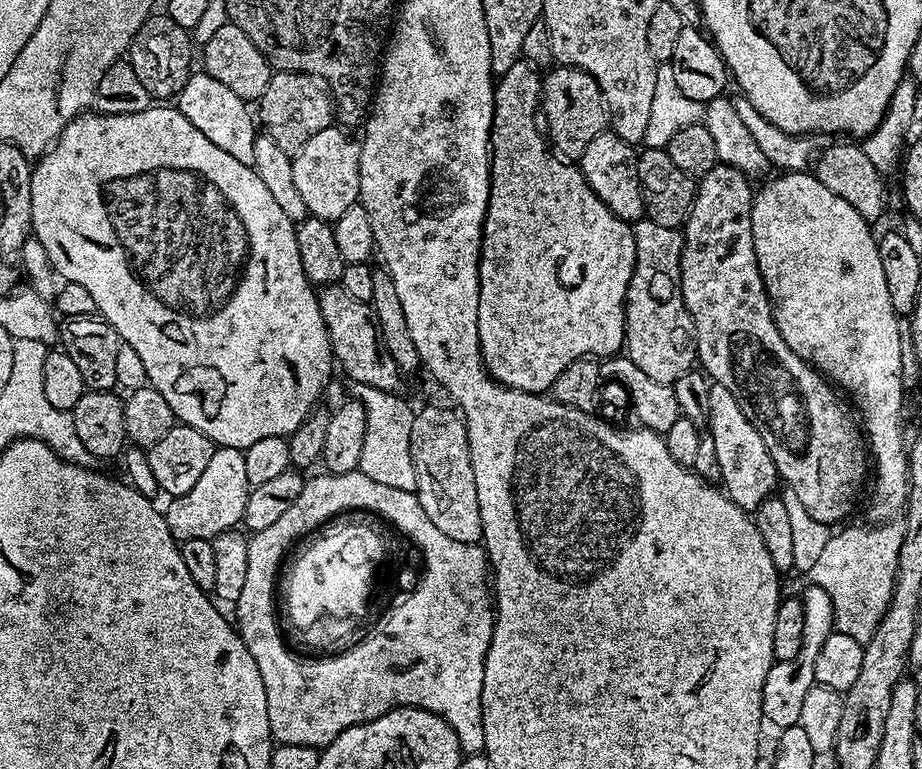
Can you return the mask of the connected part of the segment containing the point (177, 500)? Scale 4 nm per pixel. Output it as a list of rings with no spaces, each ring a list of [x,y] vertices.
[[[217,447],[206,470],[186,494],[171,497],[164,512],[170,534],[177,542],[190,538],[212,540],[218,534],[237,527],[243,521],[250,485],[246,478],[246,458],[239,448]]]

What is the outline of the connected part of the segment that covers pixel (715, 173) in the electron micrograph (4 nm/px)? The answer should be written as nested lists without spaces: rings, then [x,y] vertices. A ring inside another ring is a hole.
[[[718,162],[710,171],[699,177],[696,185],[696,197],[692,203],[692,208],[688,212],[688,219],[682,225],[684,234],[684,249],[682,250],[682,262],[680,263],[680,289],[684,298],[684,305],[690,314],[690,318],[694,322],[694,330],[696,331],[696,354],[698,364],[701,369],[715,383],[726,386],[726,390],[730,390],[730,394],[734,394],[734,398],[738,402],[738,406],[742,406],[742,414],[746,414],[746,418],[750,418],[752,425],[758,430],[758,434],[762,434],[762,442],[766,442],[766,450],[770,450],[770,458],[774,458],[774,466],[776,467],[776,475],[787,486],[787,489],[798,494],[799,501],[806,506],[806,511],[811,517],[816,518],[818,522],[822,522],[829,526],[836,526],[841,523],[840,519],[851,510],[856,504],[856,495],[860,492],[860,487],[864,484],[864,467],[869,467],[870,456],[866,451],[866,436],[862,431],[861,425],[858,423],[857,417],[851,416],[848,413],[849,405],[839,400],[837,389],[821,373],[817,372],[812,365],[807,364],[802,358],[798,358],[798,354],[794,354],[794,350],[790,350],[790,346],[786,346],[786,342],[782,338],[782,334],[778,330],[778,326],[772,317],[772,304],[768,301],[768,294],[764,291],[764,283],[762,282],[762,274],[758,270],[758,262],[754,254],[754,230],[752,229],[752,202],[754,199],[753,181],[748,176],[744,175],[732,165]]]

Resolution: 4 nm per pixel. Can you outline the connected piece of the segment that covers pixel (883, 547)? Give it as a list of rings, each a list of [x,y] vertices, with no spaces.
[[[884,522],[880,528],[844,528],[832,534],[810,573],[811,583],[822,586],[834,602],[835,631],[866,642],[882,622],[896,585],[896,567],[904,529],[899,523]]]

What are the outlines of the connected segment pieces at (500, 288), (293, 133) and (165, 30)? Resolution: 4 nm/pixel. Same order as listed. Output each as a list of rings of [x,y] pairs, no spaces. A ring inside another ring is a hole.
[[[527,62],[510,66],[510,70],[506,70],[506,74],[499,77],[494,84],[492,139],[490,141],[492,185],[488,195],[488,213],[484,219],[484,240],[480,243],[480,293],[478,294],[480,358],[484,361],[488,375],[497,384],[502,384],[506,388],[516,388],[519,392],[535,392],[537,394],[547,393],[551,389],[552,383],[558,378],[558,374],[562,374],[562,370],[566,370],[566,366],[570,366],[570,362],[581,360],[584,356],[611,358],[625,347],[624,299],[632,277],[632,267],[636,264],[636,240],[632,237],[632,228],[625,221],[619,220],[594,194],[594,190],[590,190],[586,178],[580,173],[580,169],[575,163],[565,162],[550,151],[549,145],[542,135],[541,125],[538,123],[538,109],[542,104],[541,87],[541,73]]]
[[[273,71],[270,86],[266,86],[266,94],[262,94],[258,108],[258,120],[263,131],[290,154],[299,152],[310,138],[314,138],[314,134],[318,134],[318,130],[326,130],[334,120],[332,97],[325,85],[302,72]]]
[[[153,14],[147,22],[136,31],[130,49],[130,62],[134,66],[134,74],[138,74],[142,86],[151,94],[153,101],[168,102],[179,97],[186,86],[188,77],[193,75],[192,40],[189,29],[178,26],[167,14]]]

